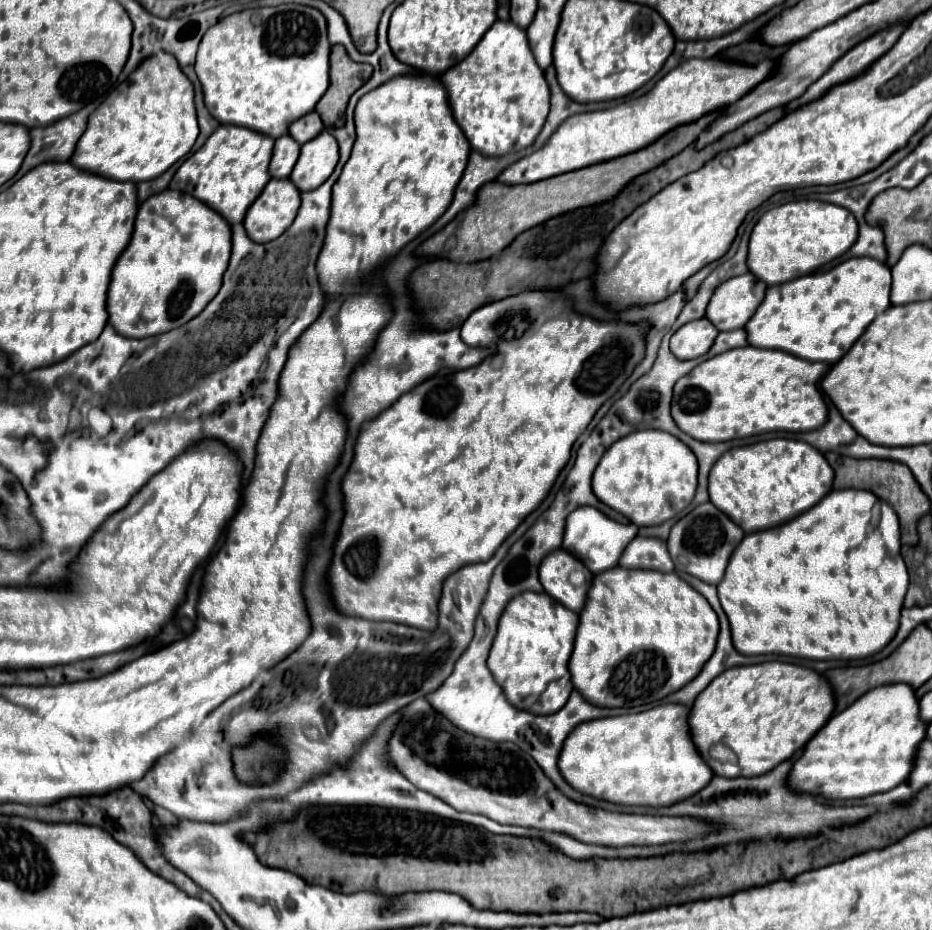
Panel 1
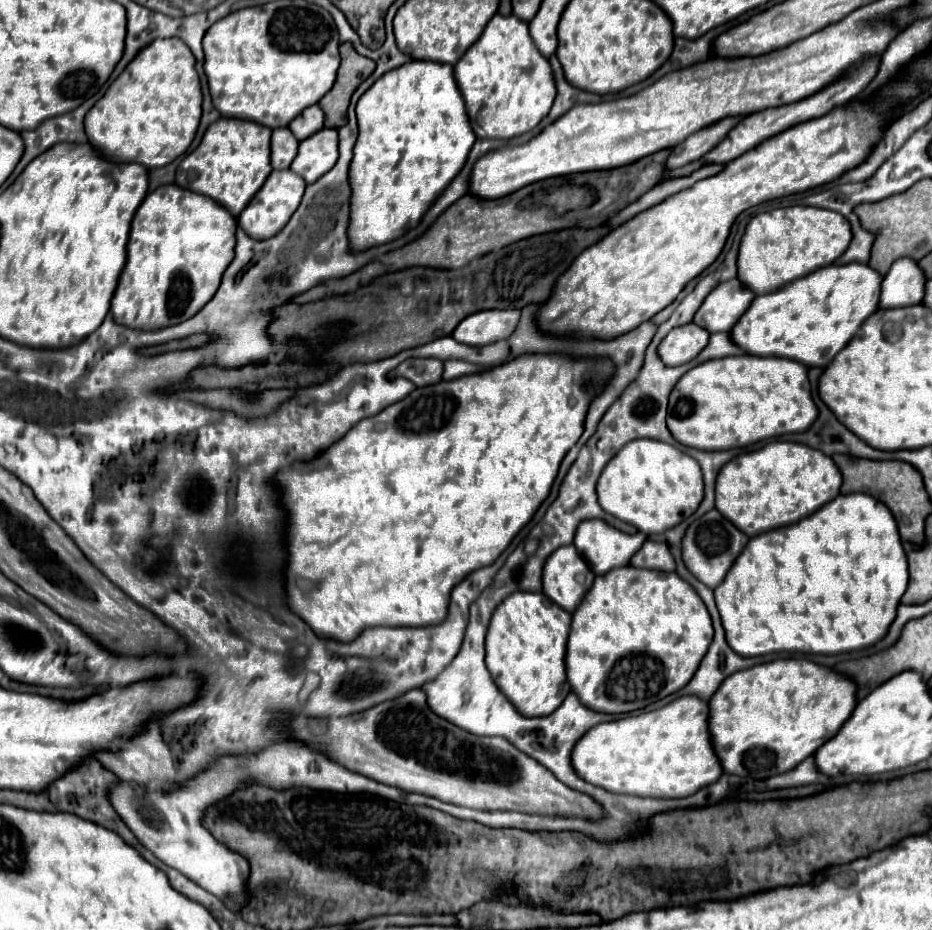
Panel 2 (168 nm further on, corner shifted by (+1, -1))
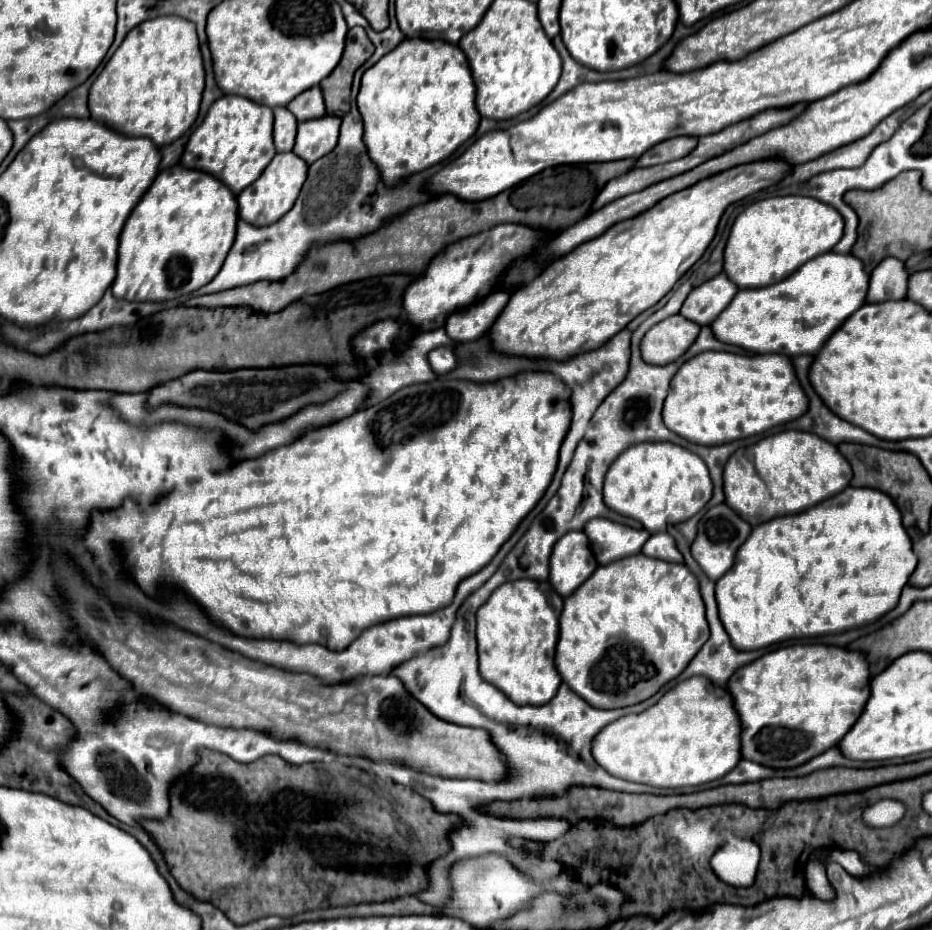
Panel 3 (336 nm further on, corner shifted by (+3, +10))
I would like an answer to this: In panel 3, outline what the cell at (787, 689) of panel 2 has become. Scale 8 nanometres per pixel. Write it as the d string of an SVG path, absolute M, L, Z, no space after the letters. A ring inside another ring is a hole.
M831 645L781 647L765 653L745 667L739 667L727 683L733 697L733 707L741 721L741 757L771 769L803 765L807 759L813 759L825 749L835 747L861 715L869 699L869 667L865 655Z

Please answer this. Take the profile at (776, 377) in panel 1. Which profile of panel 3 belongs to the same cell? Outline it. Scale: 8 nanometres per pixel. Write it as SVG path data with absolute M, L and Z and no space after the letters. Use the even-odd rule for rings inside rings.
M705 351L685 361L671 379L663 419L667 429L699 445L721 445L799 419L809 407L787 355Z

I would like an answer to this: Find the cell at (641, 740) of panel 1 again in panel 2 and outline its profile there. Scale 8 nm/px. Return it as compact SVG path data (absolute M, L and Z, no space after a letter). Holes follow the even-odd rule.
M681 696L659 710L599 724L577 742L571 758L575 772L587 782L609 792L651 798L685 798L707 784L717 782L723 774L723 766L713 750L709 732L709 704L697 696Z

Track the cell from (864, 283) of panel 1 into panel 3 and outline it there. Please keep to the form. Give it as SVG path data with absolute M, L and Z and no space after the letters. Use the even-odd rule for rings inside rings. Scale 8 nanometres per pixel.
M829 251L807 261L785 281L759 289L741 289L727 311L711 323L711 329L719 341L751 353L783 353L789 357L817 355L845 319L865 305L867 287L869 275L861 259Z

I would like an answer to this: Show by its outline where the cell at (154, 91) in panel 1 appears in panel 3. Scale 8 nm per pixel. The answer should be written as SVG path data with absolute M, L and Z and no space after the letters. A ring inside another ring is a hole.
M167 15L135 27L109 59L89 91L91 119L121 135L147 137L157 147L179 139L197 119L205 69L195 25Z

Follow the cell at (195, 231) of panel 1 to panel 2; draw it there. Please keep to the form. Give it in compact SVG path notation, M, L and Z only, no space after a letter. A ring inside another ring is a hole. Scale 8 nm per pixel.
M165 184L147 194L137 208L131 222L131 234L127 242L127 262L119 278L119 286L111 300L111 312L115 322L127 328L157 330L173 326L197 314L217 292L225 268L233 260L237 220L221 204L205 198L203 194L185 190L177 184Z

